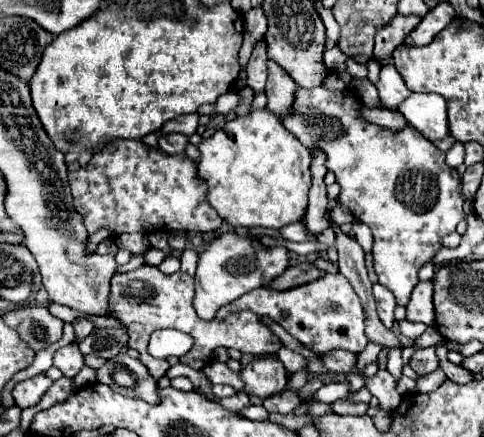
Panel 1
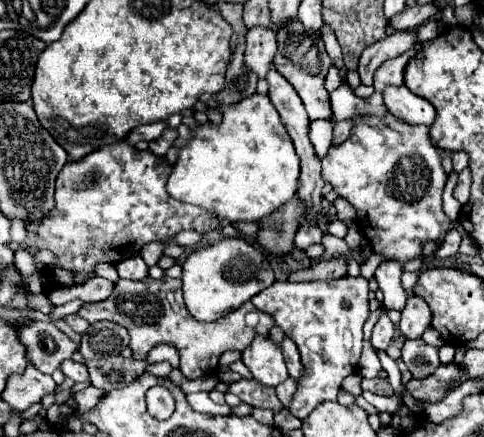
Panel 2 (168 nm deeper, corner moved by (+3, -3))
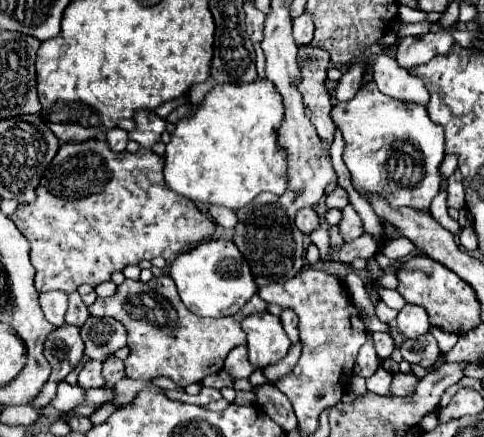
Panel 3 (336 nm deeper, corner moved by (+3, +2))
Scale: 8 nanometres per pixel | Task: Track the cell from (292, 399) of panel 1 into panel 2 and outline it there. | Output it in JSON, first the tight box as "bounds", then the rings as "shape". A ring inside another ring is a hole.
{"bounds":[275,376,297,408],"shape":[[[291,376],[285,382],[281,382],[281,384],[275,386],[275,392],[277,392],[279,400],[285,404],[285,408],[289,408],[289,400],[291,400],[291,396],[295,392],[295,386],[297,386],[297,382]]]}

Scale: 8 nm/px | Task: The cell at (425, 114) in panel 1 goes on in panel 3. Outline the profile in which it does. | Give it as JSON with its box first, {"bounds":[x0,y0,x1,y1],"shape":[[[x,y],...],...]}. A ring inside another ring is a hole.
{"bounds":[373,55,429,105],"shape":[[[379,55],[373,63],[373,79],[377,87],[403,103],[417,103],[417,105],[427,105],[429,103],[429,93],[423,85],[423,81],[415,75],[411,75],[407,69],[399,67],[393,57]]]}

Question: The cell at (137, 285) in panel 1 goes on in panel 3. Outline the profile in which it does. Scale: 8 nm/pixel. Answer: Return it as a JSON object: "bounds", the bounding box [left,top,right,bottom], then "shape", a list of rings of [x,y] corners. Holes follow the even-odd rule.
{"bounds":[89,275,267,387],"shape":[[[163,275],[153,277],[149,283],[125,279],[113,297],[99,297],[89,307],[89,313],[95,317],[113,317],[127,327],[127,345],[131,353],[125,359],[125,373],[129,379],[149,381],[165,375],[179,387],[187,387],[189,383],[201,383],[207,375],[219,373],[227,353],[247,343],[241,321],[251,313],[265,313],[267,303],[259,295],[253,295],[245,307],[247,311],[243,309],[233,317],[201,319],[181,303],[173,279]]]}

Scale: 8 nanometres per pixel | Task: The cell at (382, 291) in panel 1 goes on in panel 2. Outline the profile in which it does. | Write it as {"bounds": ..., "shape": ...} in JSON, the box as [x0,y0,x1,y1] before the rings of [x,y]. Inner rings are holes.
{"bounds":[371,312,395,352],"shape":[[[383,312],[381,318],[379,318],[379,322],[377,322],[375,328],[373,328],[373,336],[371,336],[373,348],[385,352],[387,346],[389,346],[389,342],[391,342],[391,338],[393,338],[393,330],[395,330],[395,328],[393,328],[387,312]]]}

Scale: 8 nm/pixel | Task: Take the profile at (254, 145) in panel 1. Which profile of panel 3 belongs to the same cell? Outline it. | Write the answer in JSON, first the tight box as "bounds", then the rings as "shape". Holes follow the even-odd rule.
{"bounds":[165,79,287,211],"shape":[[[257,79],[253,83],[247,83],[247,85],[215,85],[203,99],[201,105],[197,105],[193,109],[193,113],[189,113],[187,117],[183,117],[175,131],[171,133],[171,143],[167,143],[167,151],[165,151],[165,183],[171,191],[183,195],[185,199],[193,201],[193,203],[203,203],[203,205],[223,205],[223,207],[229,207],[233,211],[249,205],[259,193],[263,191],[269,191],[269,193],[275,193],[275,195],[283,195],[285,189],[287,189],[287,153],[285,149],[281,149],[279,145],[279,129],[281,129],[281,123],[283,123],[283,99],[281,95],[277,95],[277,89],[273,87],[273,83],[269,83],[269,79]]]}

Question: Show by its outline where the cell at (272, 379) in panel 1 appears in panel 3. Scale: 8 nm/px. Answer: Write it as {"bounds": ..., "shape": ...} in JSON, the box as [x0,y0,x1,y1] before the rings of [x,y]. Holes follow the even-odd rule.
{"bounds":[241,313,291,369],"shape":[[[255,313],[245,317],[241,327],[247,333],[249,361],[255,367],[265,369],[273,363],[279,363],[287,355],[291,343],[283,331],[279,317],[271,313]]]}

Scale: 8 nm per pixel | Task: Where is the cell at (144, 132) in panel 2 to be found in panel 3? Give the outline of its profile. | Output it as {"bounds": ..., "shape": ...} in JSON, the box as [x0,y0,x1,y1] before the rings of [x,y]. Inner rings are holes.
{"bounds":[107,127,127,151],"shape":[[[115,127],[115,129],[111,129],[109,133],[107,133],[107,143],[109,143],[109,147],[113,149],[113,151],[125,151],[125,145],[127,145],[127,131],[125,129],[119,129],[119,127]]]}

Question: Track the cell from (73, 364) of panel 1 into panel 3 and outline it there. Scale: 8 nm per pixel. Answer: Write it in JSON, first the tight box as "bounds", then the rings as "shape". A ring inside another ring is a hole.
{"bounds":[79,361,105,387],"shape":[[[85,361],[79,373],[79,387],[103,387],[105,381],[101,377],[101,363],[99,361]]]}

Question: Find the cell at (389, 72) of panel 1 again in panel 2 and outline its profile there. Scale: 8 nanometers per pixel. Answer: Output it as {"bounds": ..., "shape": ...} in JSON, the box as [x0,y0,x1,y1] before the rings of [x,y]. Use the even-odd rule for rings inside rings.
{"bounds":[375,44,421,92],"shape":[[[415,44],[411,50],[403,52],[401,56],[397,58],[391,58],[387,60],[385,64],[381,64],[375,72],[375,90],[377,92],[383,92],[383,88],[387,84],[395,84],[395,86],[401,86],[403,84],[403,72],[405,72],[405,66],[409,62],[409,58],[415,58],[417,54],[421,52],[421,44]]]}

